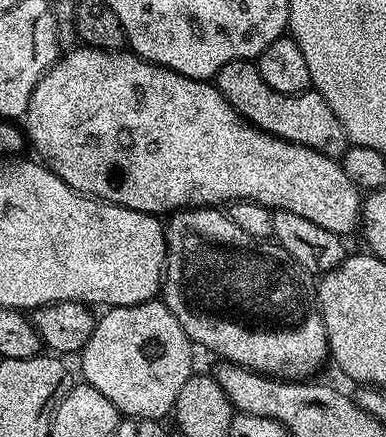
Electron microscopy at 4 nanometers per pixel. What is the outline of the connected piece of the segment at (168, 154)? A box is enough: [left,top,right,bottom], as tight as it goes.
[26,44,361,236]

